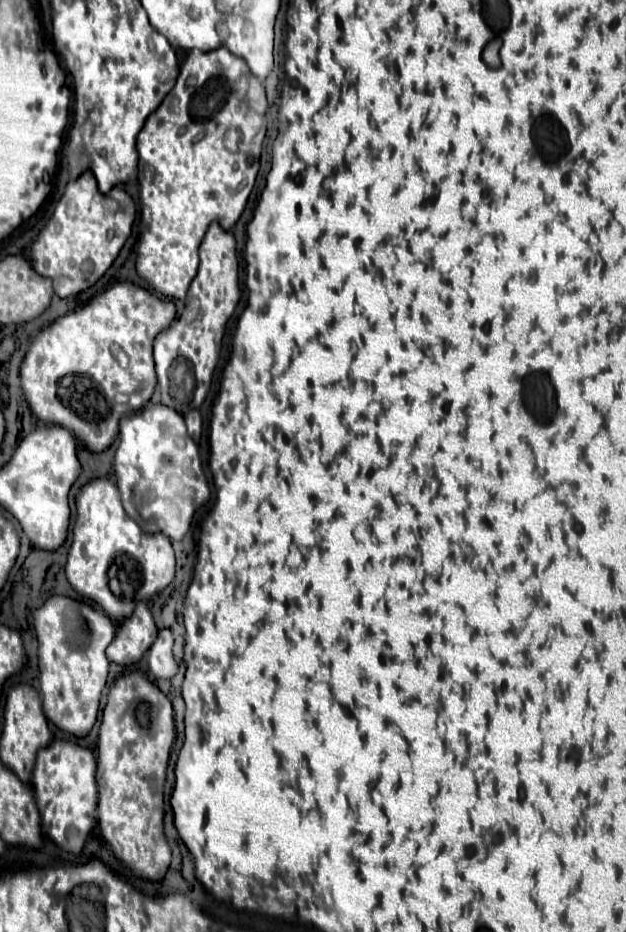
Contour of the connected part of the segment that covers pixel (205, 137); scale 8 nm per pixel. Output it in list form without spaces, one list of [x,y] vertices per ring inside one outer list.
[[[224,48],[210,52],[194,52],[186,62],[190,76],[196,78],[192,86],[176,86],[164,102],[148,116],[138,134],[138,192],[142,234],[138,242],[136,270],[160,294],[184,300],[186,290],[196,274],[198,244],[206,228],[214,220],[222,220],[224,228],[232,228],[240,218],[250,190],[258,174],[258,158],[266,134],[266,94],[264,86],[246,74],[240,58]]]

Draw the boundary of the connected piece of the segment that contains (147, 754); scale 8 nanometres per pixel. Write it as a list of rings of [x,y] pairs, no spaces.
[[[140,670],[128,672],[118,678],[108,692],[108,702],[102,710],[102,726],[98,732],[96,744],[96,784],[100,792],[98,802],[98,826],[106,842],[112,846],[114,854],[140,878],[148,880],[162,880],[168,866],[170,866],[170,846],[164,836],[164,780],[166,780],[166,766],[170,758],[170,748],[174,742],[174,720],[172,720],[172,704],[166,694]]]

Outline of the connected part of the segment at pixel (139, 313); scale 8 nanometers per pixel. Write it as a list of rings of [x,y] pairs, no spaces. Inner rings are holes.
[[[116,282],[88,304],[42,328],[32,338],[20,366],[22,390],[34,416],[44,424],[68,428],[92,452],[106,450],[118,434],[120,416],[140,410],[152,398],[156,388],[152,342],[174,318],[176,306],[172,300],[164,300],[132,282]],[[66,374],[88,378],[64,378]],[[116,394],[126,394],[128,402],[118,404]]]

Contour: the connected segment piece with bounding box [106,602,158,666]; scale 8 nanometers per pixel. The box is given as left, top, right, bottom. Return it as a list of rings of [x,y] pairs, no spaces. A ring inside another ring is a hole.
[[[140,602],[140,606],[136,606],[132,612],[132,618],[124,618],[124,622],[118,624],[116,636],[110,642],[106,656],[108,660],[122,666],[138,662],[156,640],[156,634],[158,628],[154,624],[152,612],[146,602]]]

